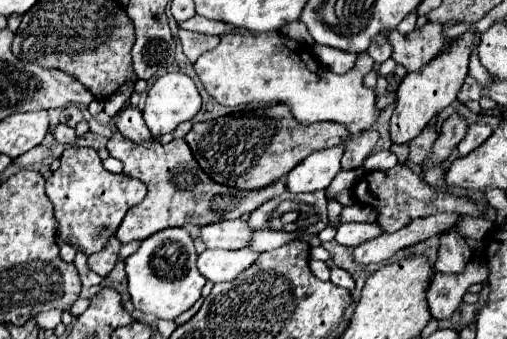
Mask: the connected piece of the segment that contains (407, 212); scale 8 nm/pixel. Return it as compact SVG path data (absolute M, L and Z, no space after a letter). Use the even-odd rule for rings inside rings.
M397 164L395 168L391 168L389 172L367 172L363 176L363 180L359 180L353 186L353 198L361 204L369 204L379 212L379 226L383 226L385 232L395 232L399 228L403 228L407 222L421 218L421 216L431 216L441 212L457 212L457 214L469 214L469 216L479 216L483 210L483 202L475 202L475 200L467 200L467 198L459 198L453 196L449 192L437 192L431 186L427 186L411 168L407 168L405 164Z

